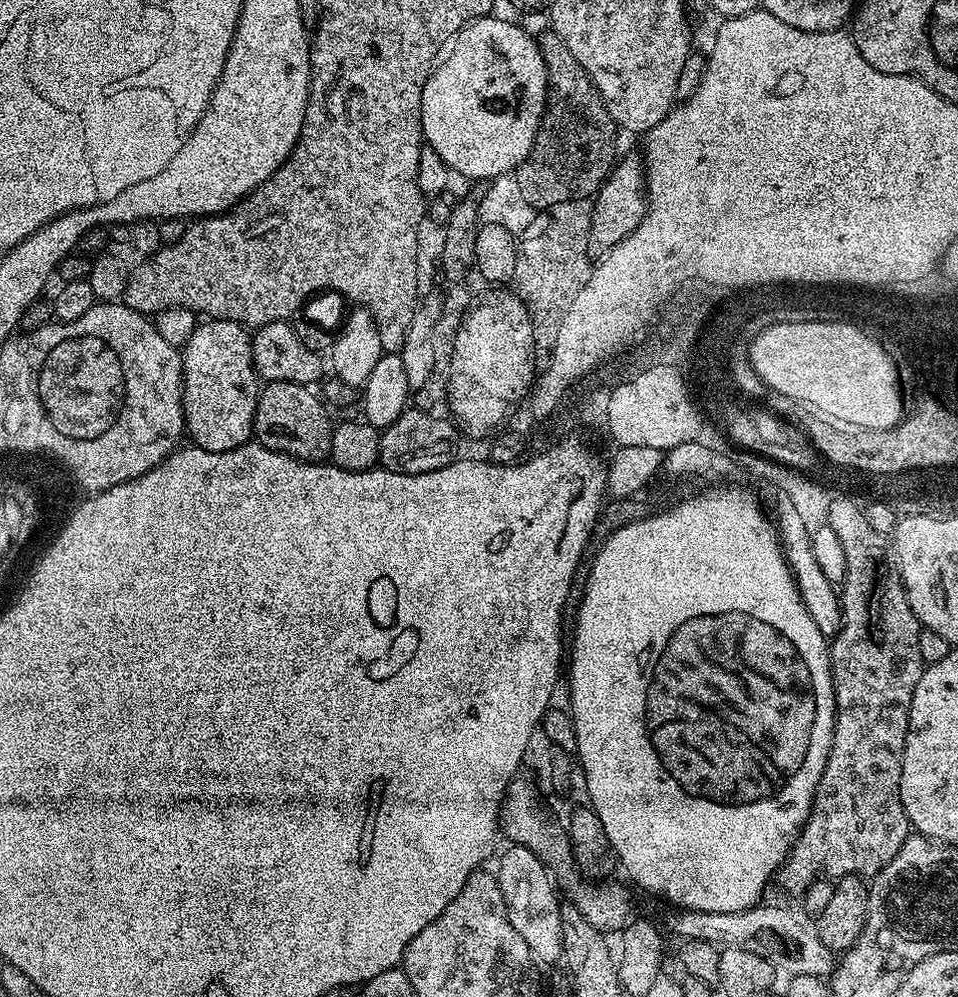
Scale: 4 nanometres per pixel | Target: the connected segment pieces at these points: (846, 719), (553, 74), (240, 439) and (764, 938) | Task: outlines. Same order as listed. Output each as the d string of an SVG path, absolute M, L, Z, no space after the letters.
M836 500L832 504L830 526L830 530L834 530L834 535L841 540L846 554L846 578L840 592L842 622L840 632L830 644L836 721L826 770L822 770L822 778L816 787L808 823L793 842L788 859L780 865L778 884L780 880L781 886L788 892L806 891L815 882L816 876L823 872L831 878L871 878L890 863L894 854L898 854L902 842L906 842L910 834L908 815L900 801L900 779L910 702L914 698L914 686L918 686L918 678L922 678L926 667L922 650L918 650L922 625L904 593L896 553L889 537L872 529L861 505L847 506L847 503L848 500Z
M545 30L539 33L538 43L548 71L548 107L544 110L544 120L536 135L531 160L525 164L520 176L528 176L528 180L600 180L603 176L603 180L586 194L576 194L560 202L540 206L540 210L526 200L526 206L530 204L526 208L530 220L524 224L526 234L522 236L520 252L523 255L520 255L519 265L528 264L526 254L528 248L532 248L532 268L540 268L540 264L544 264L552 276L576 276L576 272L599 274L602 271L600 264L611 263L614 246L625 244L636 234L635 228L610 242L606 239L592 240L592 224L596 224L596 208L600 208L600 186L604 184L604 188L608 188L610 182L610 173L600 172L600 164L612 168L608 160L600 160L600 156L608 156L608 152L616 156L618 152L618 144L612 141L611 134L600 132L600 124L611 125L612 116L600 101L600 92L592 84L590 74L582 70L582 62L570 54L566 42L562 42L556 32Z
M205 319L182 349L184 367L184 427L191 443L202 450L225 452L253 439L254 414L261 385L252 365L249 329L237 320Z
M763 904L741 912L702 912L702 938L699 943L758 954L771 960L777 969L786 968L792 976L831 977L838 956L822 946L815 927L808 925L807 928L794 913L787 912L776 904Z

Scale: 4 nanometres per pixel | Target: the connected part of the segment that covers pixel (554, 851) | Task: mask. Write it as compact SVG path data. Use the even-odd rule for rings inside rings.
M522 783L514 784L512 794L508 799L508 808L505 809L505 824L508 824L508 830L512 832L512 836L525 844L531 844L532 848L538 850L540 859L554 869L554 876L559 887L561 889L564 887L567 894L572 894L576 901L579 901L581 908L583 908L582 918L586 918L586 922L590 922L590 926L600 929L605 934L611 934L612 931L615 933L617 930L623 929L633 915L633 913L631 914L632 900L628 897L627 890L624 889L627 887L618 882L609 882L605 888L600 888L591 882L579 882L581 875L574 867L571 847L568 848L557 843L554 834L548 832L546 826L540 824L540 817L540 808L536 805L536 796L533 795L531 788Z

